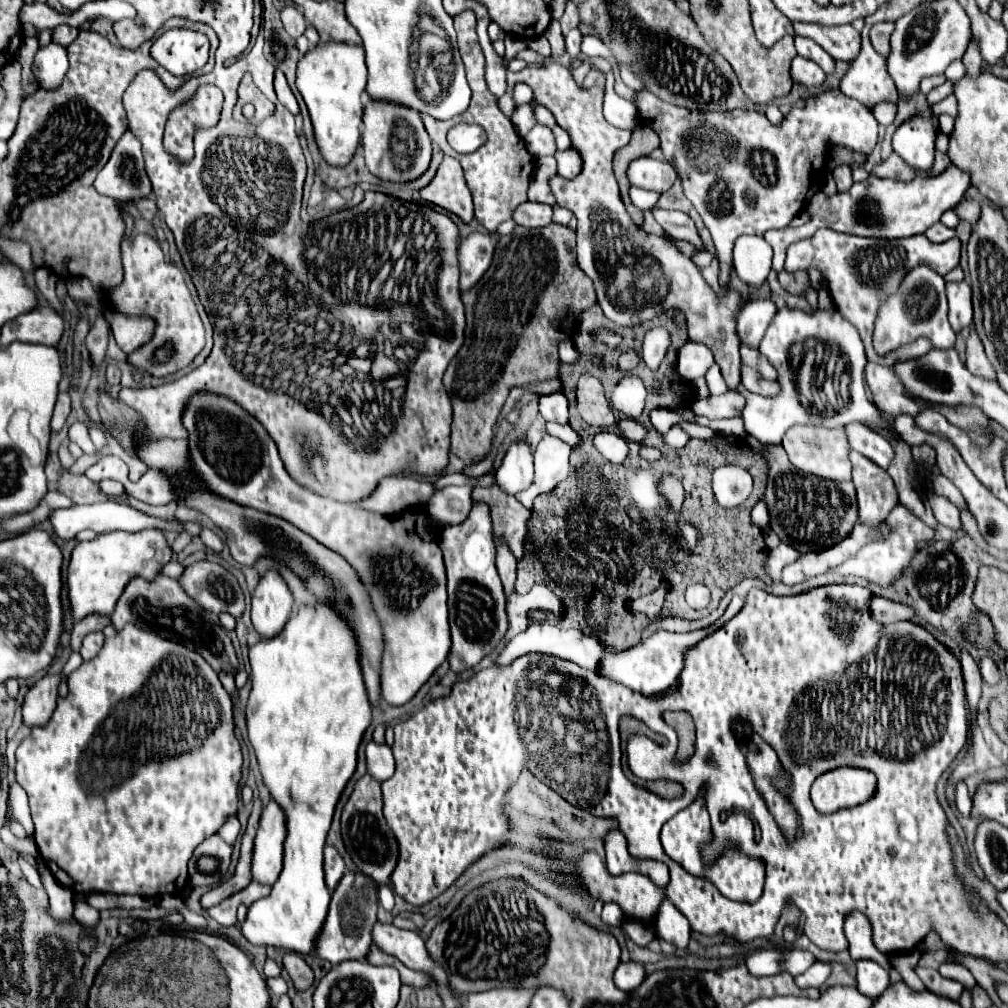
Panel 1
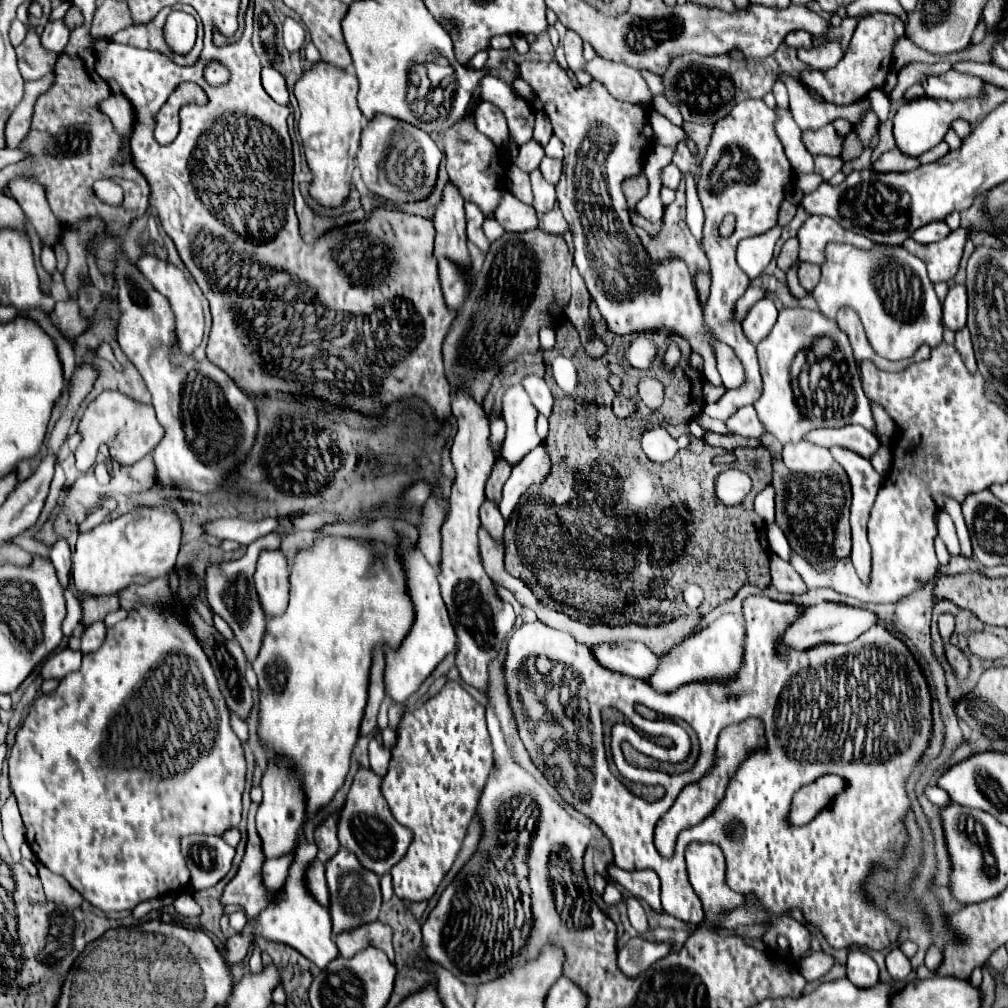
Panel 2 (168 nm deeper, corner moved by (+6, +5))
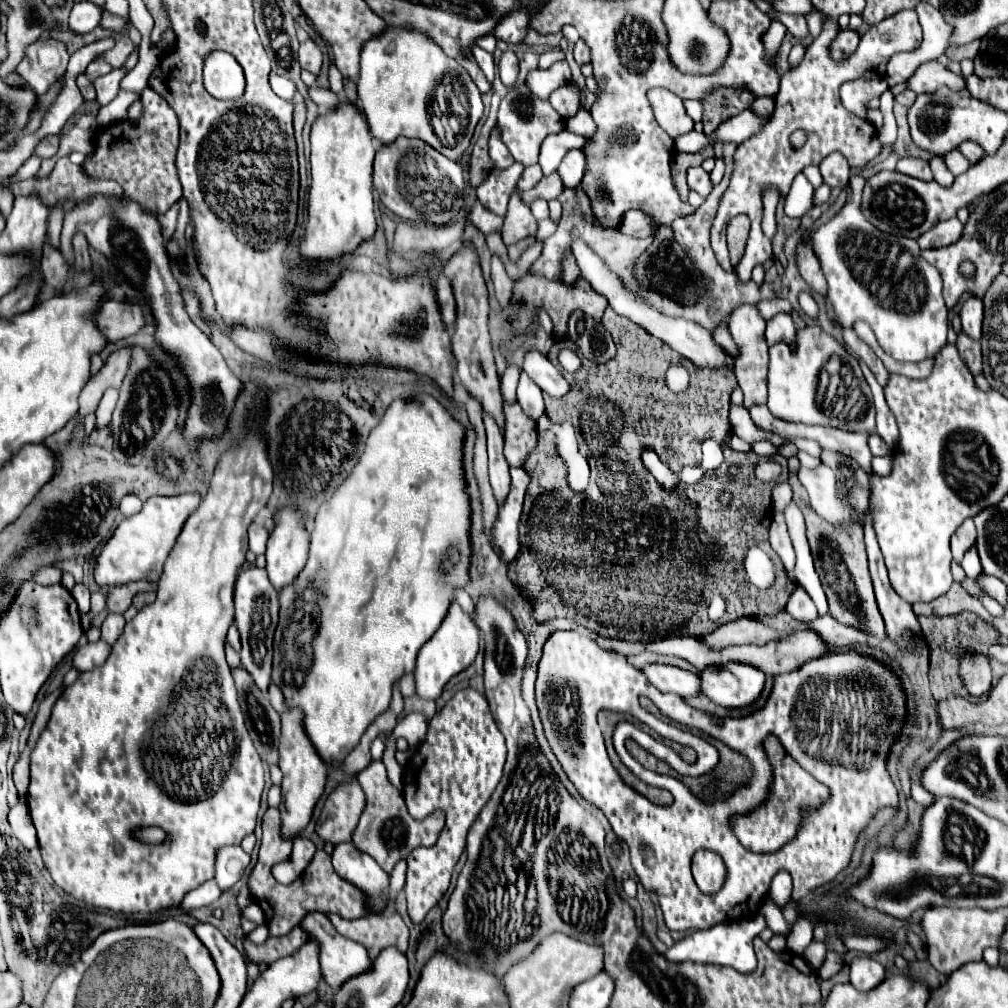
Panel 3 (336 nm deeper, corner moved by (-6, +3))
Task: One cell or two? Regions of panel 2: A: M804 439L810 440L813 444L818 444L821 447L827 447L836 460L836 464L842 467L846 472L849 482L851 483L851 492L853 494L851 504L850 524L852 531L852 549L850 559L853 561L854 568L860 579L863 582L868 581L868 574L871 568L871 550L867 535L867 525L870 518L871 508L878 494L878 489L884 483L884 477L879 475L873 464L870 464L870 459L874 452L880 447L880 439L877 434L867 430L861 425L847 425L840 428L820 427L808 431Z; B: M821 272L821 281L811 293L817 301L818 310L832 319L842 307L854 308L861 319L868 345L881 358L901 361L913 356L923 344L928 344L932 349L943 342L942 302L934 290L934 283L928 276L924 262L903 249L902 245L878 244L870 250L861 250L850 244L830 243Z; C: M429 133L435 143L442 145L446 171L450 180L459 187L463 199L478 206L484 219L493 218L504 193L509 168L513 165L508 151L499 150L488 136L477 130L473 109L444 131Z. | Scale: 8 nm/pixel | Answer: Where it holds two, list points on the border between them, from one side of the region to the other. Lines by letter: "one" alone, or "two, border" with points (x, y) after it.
A: two, border (830, 449), (833, 446), (844, 447), (869, 459)
B: one
C: one

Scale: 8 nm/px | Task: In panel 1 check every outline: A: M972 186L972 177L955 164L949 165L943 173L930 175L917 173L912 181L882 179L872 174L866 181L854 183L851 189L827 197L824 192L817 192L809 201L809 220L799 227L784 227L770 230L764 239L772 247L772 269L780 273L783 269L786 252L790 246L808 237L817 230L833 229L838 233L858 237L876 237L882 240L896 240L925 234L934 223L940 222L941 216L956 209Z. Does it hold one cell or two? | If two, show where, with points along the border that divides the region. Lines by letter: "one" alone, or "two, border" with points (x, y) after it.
A: one

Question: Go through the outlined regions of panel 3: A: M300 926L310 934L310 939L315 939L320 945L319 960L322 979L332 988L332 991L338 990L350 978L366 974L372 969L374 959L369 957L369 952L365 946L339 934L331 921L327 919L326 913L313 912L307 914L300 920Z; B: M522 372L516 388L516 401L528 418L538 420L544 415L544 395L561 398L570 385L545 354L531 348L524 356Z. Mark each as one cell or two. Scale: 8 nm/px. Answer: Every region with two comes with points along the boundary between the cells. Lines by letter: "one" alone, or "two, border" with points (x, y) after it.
A: one
B: two, border (522, 371), (526, 373), (544, 394)

